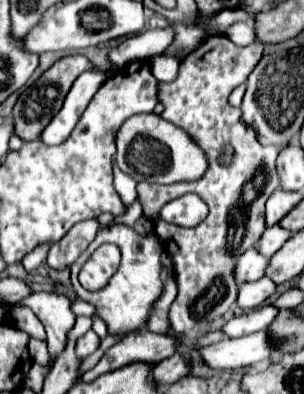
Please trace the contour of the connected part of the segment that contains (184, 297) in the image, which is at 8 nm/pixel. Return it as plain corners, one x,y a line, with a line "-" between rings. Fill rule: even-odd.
225,34
209,36
181,62
173,82
159,82
159,102
165,108
161,118
185,130
209,160
203,178
197,182
177,182
169,186
147,182
137,184
143,212
151,218
157,216
167,200
175,200
189,192
199,194
209,206
207,218
195,228
173,226
161,220
155,224
155,234
165,244
175,266
173,270
179,294
169,310
169,324
175,332
189,332
201,320
223,316
237,300
237,282
233,278
235,262
245,250
259,242
259,236
265,230
265,202
273,190
279,188
279,176
275,170
279,148
259,144
255,132
249,132
249,126
241,120
241,110
227,102
231,90
247,82
249,70
257,66
263,54
264,45
259,42
242,48
227,40
-
211,94
215,96
211,98
-
227,144
231,144
237,154
231,166
221,166
217,158
-
245,192
249,192
249,198

